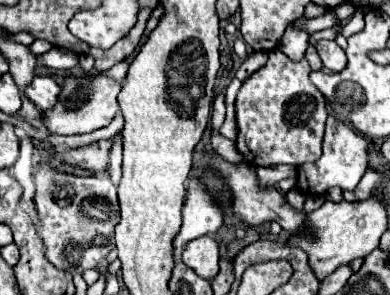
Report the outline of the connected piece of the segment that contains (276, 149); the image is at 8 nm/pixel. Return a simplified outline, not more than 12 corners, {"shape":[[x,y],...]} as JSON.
{"shape":[[281,50],[235,100],[247,164],[321,156],[325,96]]}

